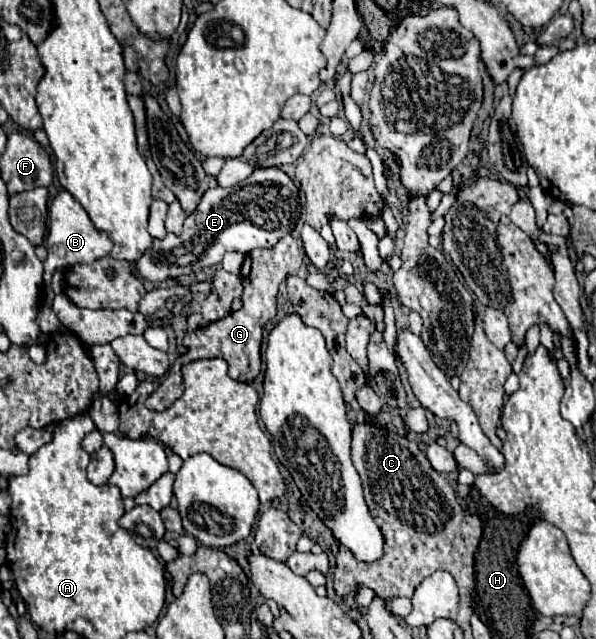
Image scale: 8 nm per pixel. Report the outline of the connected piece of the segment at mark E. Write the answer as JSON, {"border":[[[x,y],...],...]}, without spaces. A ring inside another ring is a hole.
{"border":[[[278,167],[254,169],[254,173],[236,187],[208,189],[198,209],[186,217],[180,235],[168,233],[164,239],[154,239],[152,247],[140,261],[134,261],[134,269],[140,277],[160,283],[164,279],[176,279],[180,275],[198,273],[204,267],[214,267],[228,251],[250,253],[252,249],[270,249],[288,235],[300,217],[300,195],[294,181]],[[160,241],[182,243],[160,243]]]}

